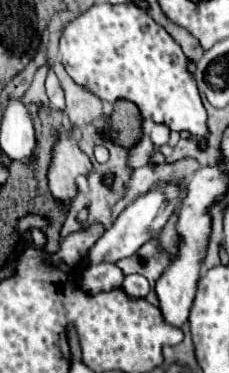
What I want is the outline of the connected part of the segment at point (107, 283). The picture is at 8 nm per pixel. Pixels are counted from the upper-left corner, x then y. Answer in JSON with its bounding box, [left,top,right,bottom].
[80,261,124,295]

